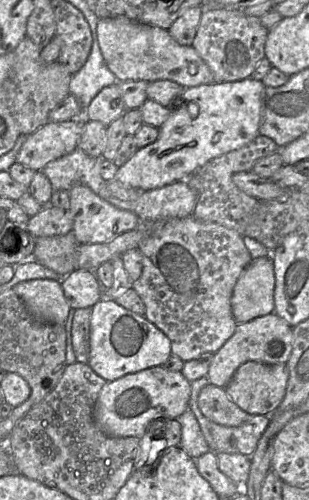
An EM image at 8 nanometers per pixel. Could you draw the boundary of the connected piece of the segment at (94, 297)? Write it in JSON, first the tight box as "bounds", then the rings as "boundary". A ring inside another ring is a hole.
{"bounds":[60,269,103,309],"boundary":[[[75,269],[60,281],[72,309],[91,308],[103,298],[103,289],[95,271]]]}

